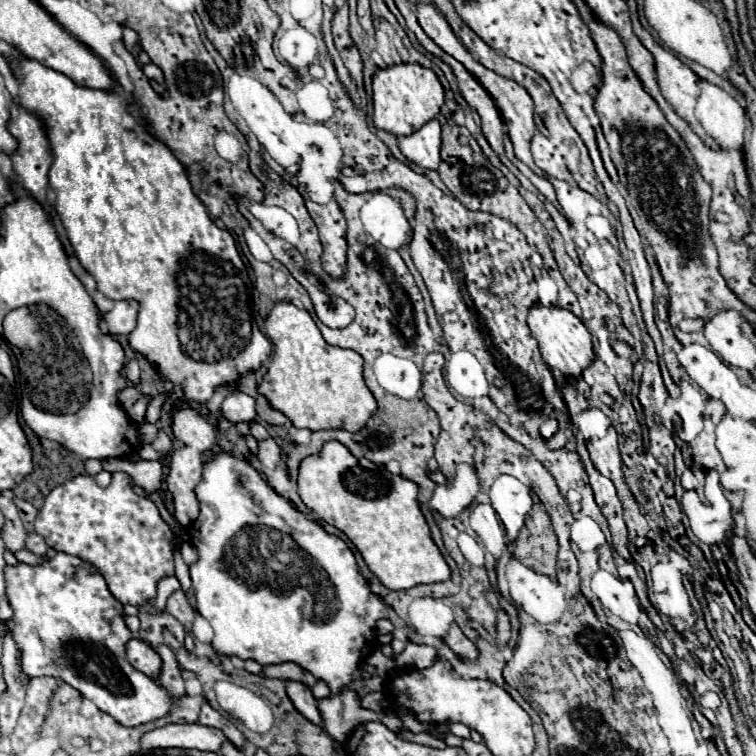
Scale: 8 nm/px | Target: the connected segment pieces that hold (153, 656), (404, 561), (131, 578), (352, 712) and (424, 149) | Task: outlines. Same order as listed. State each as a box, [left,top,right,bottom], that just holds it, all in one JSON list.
[[125,638,161,678],[299,442,451,590],[35,472,175,606],[319,690,369,742],[399,120,441,170]]

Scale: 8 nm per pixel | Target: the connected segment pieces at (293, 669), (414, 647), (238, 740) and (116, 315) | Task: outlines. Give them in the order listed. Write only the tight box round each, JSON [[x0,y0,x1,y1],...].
[[263,662,317,686],[395,642,437,668],[199,702,243,748],[105,300,139,334]]

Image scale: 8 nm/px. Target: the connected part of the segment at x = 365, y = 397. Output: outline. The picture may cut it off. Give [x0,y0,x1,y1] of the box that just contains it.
[259,302,377,432]

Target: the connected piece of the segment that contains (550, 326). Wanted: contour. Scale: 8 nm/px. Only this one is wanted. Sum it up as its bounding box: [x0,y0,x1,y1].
[527,304,595,378]

